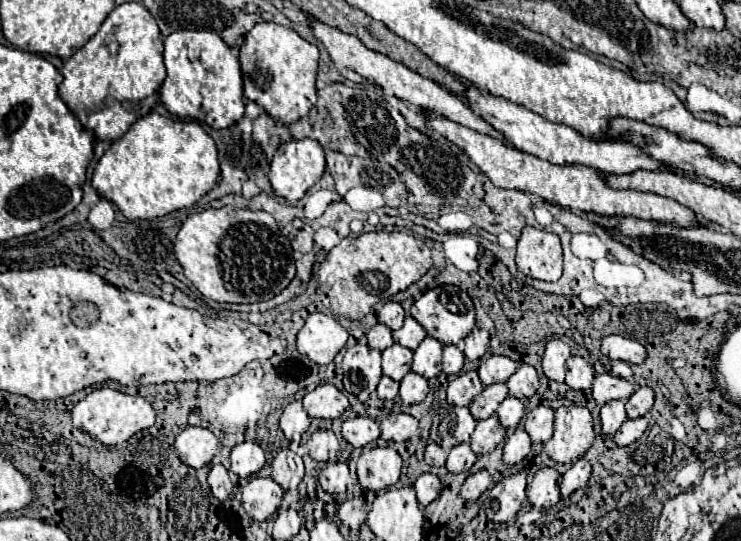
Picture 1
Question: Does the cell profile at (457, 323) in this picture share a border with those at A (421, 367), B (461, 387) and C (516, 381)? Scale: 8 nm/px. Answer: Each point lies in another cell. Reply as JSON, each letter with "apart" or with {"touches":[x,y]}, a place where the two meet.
{"A":{"touches":[436,339]},"B":"apart","C":"apart"}

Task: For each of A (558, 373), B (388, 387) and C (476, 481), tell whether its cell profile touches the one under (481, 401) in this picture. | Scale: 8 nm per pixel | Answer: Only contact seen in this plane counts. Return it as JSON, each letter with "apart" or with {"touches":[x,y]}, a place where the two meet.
{"A":"apart","B":"apart","C":"apart"}

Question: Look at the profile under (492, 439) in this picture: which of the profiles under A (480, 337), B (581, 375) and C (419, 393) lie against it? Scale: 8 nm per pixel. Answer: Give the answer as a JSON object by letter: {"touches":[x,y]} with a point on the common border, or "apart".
{"A":"apart","B":"apart","C":"apart"}

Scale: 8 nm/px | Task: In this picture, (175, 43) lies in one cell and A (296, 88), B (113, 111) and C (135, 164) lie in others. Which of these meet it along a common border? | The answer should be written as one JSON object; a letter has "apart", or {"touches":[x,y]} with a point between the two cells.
{"A":{"touches":[241,73]},"B":{"touches":[165,68]},"C":{"touches":[195,120]}}

